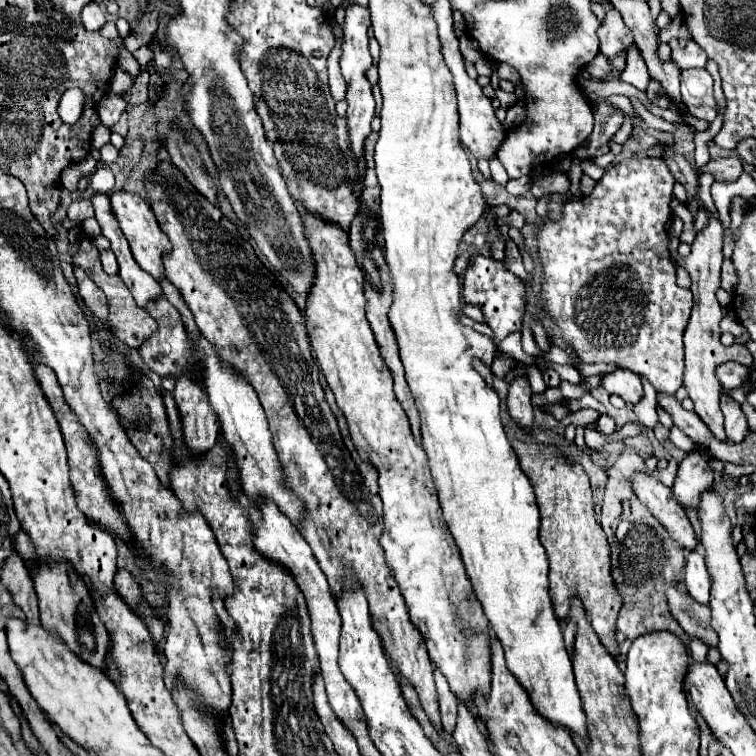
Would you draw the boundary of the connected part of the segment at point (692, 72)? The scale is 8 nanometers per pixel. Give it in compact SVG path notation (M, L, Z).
M689 68L681 72L681 100L695 118L713 122L717 114L713 78L705 68Z

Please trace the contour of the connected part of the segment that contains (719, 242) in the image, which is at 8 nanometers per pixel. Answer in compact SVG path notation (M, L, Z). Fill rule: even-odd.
M711 218L709 226L705 230L701 230L695 238L695 242L691 244L691 254L681 258L679 254L673 260L677 266L683 266L689 276L691 276L691 292L695 298L695 306L691 312L691 320L689 326L685 330L685 386L689 390L689 398L695 404L695 412L699 414L699 418L707 424L707 428L715 434L715 438L719 438L721 442L727 440L725 430L723 430L723 414L719 410L719 394L721 394L721 386L719 380L715 378L715 366L723 364L723 362L745 362L749 368L753 366L753 356L751 352L741 346L741 344L733 344L733 346L723 346L721 344L721 328L719 322L723 318L723 308L719 306L715 292L721 286L721 264L723 264L723 228L721 222Z

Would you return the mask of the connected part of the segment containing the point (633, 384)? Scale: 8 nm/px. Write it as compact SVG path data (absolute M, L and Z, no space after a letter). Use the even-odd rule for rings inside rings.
M618 368L613 373L602 376L602 385L609 394L617 394L631 404L635 404L641 398L641 378L630 370Z

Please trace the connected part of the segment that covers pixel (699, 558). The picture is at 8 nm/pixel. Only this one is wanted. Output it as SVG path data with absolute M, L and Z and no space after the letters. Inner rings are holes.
M699 550L687 552L687 564L685 564L685 582L691 598L697 602L709 604L709 588L711 588L711 578L705 566L705 558Z

